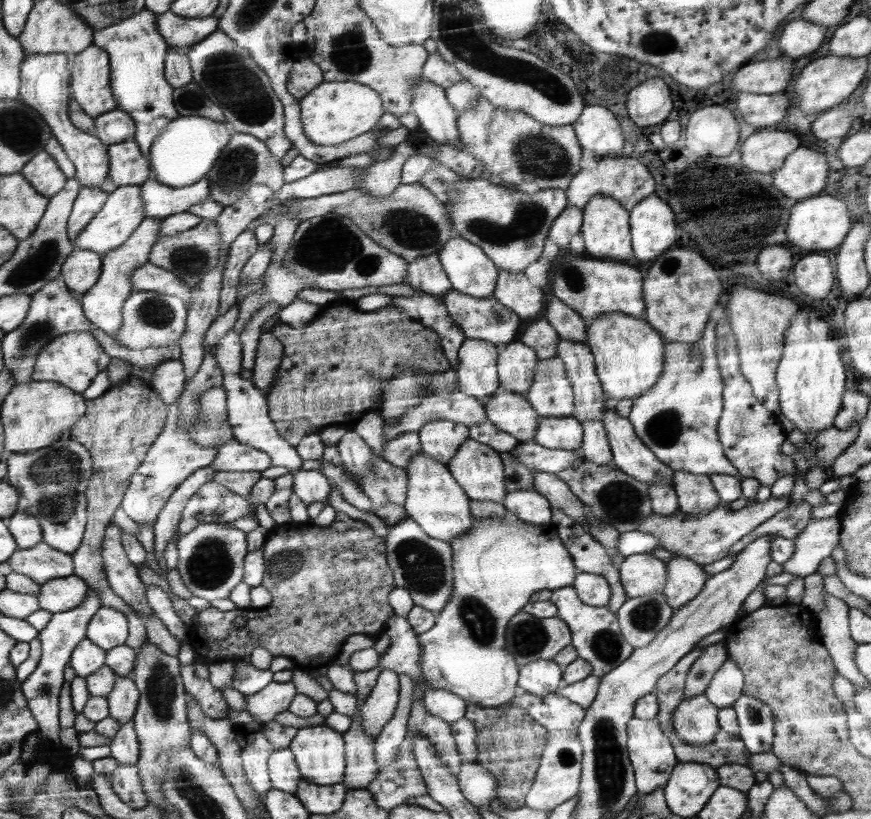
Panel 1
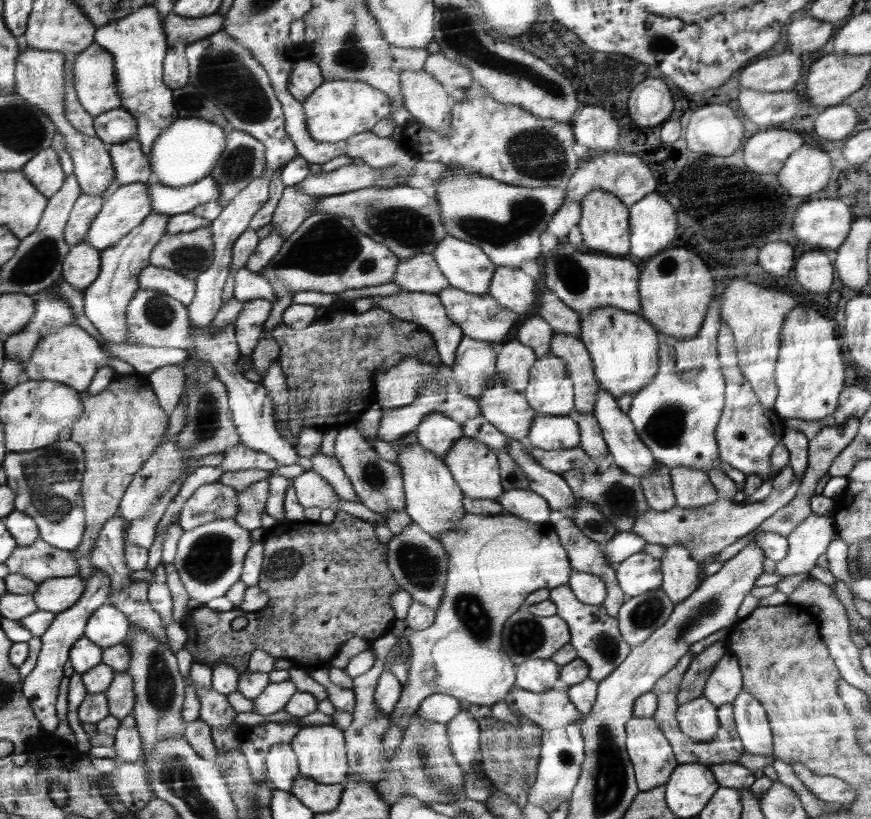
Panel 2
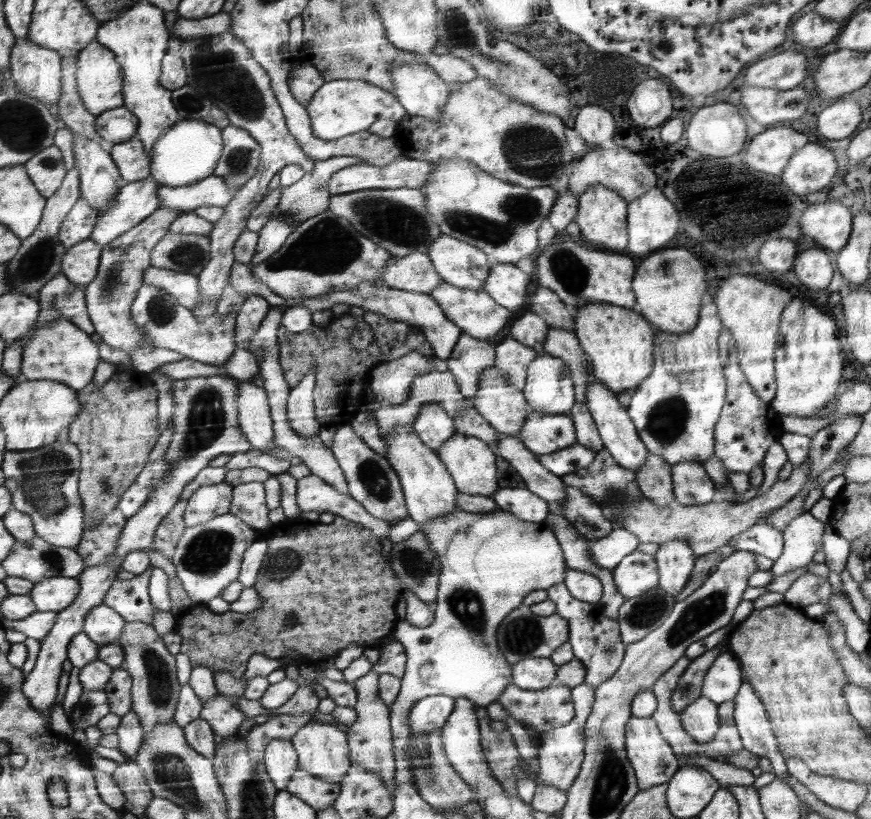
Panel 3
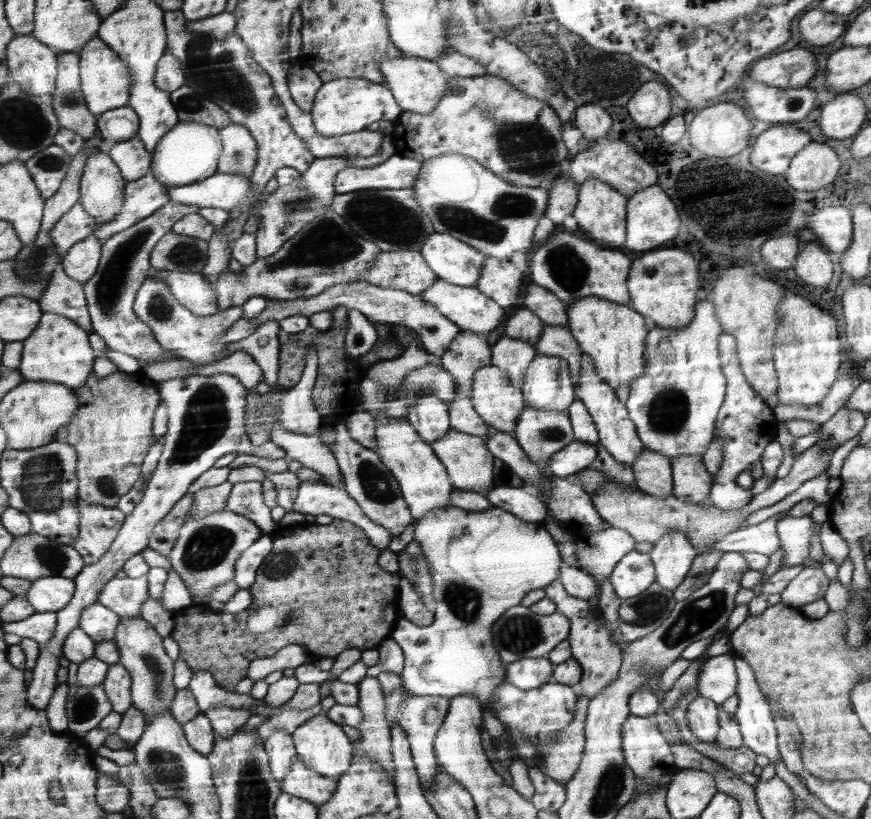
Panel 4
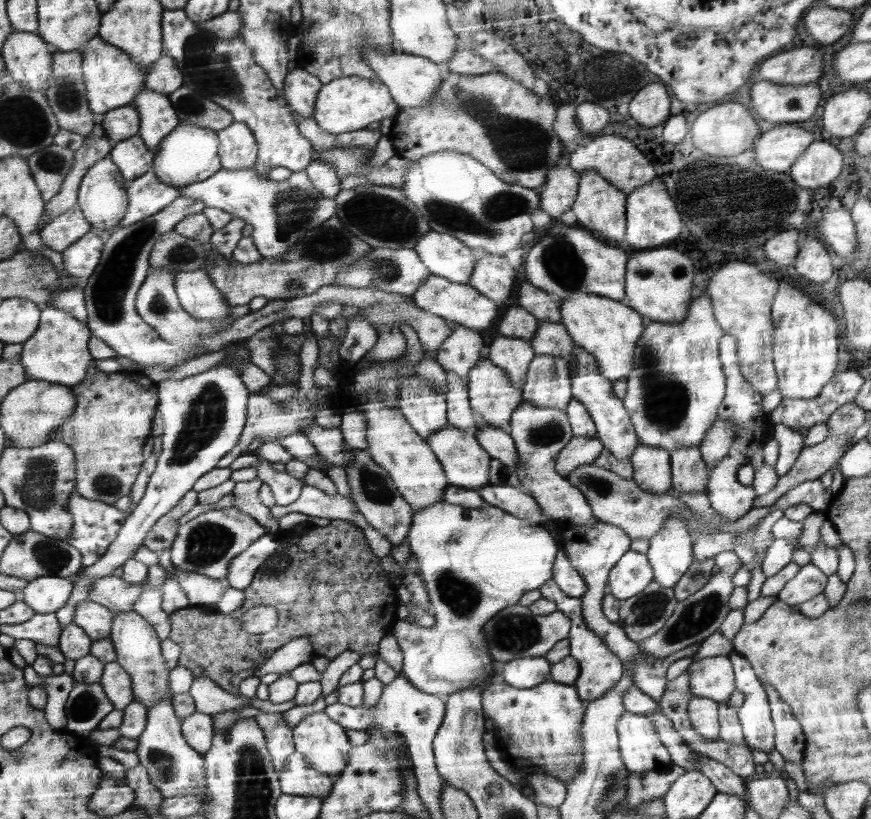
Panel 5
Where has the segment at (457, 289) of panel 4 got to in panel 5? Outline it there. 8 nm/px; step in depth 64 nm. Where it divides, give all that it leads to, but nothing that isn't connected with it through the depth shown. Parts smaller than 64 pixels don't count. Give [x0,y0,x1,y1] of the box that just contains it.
[412,274,502,332]

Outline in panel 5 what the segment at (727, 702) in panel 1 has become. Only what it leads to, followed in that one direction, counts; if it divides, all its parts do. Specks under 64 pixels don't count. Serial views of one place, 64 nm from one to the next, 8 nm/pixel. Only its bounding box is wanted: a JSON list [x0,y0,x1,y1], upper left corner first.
[686,655,737,702]

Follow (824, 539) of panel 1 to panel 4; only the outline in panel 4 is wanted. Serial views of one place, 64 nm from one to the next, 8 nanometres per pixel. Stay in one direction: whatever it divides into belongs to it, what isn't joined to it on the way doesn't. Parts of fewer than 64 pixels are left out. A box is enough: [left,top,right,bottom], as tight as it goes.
[776,516,814,568]

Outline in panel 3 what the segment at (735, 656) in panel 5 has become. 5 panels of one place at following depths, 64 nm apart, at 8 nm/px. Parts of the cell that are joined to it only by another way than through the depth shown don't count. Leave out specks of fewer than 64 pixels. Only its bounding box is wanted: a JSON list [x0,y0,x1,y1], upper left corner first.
[733,671,789,781]

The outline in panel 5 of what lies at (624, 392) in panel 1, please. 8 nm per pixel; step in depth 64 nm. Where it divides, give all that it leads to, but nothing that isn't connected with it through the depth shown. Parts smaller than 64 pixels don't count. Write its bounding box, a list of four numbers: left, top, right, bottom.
[560,292,645,383]

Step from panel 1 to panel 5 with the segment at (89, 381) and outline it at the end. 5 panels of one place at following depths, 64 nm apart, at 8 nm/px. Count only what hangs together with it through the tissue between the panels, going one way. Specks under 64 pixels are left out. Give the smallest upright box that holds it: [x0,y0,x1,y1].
[20,306,96,387]

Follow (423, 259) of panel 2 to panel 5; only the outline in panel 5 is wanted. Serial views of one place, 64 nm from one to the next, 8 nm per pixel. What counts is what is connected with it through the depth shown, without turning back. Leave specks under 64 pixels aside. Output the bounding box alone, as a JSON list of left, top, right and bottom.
[334,248,430,295]

